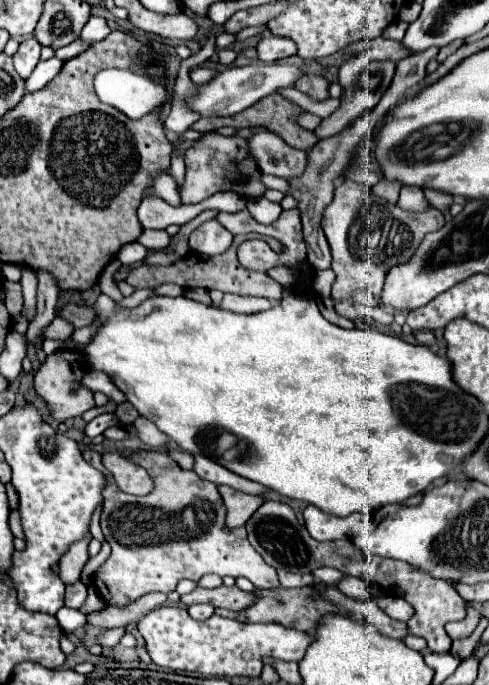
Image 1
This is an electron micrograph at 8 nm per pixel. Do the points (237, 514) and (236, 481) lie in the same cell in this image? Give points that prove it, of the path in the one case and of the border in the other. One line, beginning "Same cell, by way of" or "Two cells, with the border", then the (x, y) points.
Two cells, with the border (218, 486), (229, 485), (230, 487), (237, 489), (238, 491), (243, 491), (244, 493), (249, 493), (250, 495), (257, 495), (264, 498)

